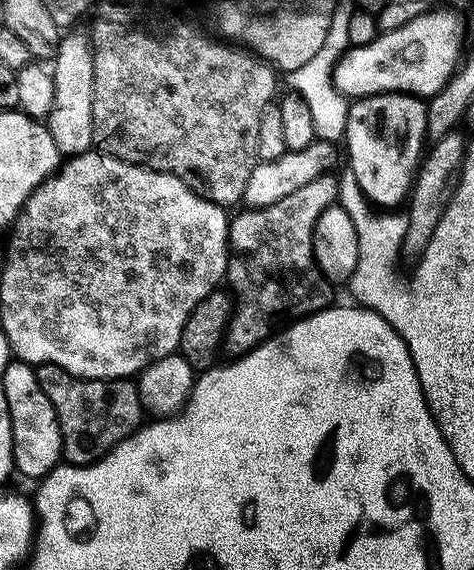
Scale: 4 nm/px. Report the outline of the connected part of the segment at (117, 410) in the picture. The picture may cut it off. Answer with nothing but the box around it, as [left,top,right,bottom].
[38,367,145,466]

